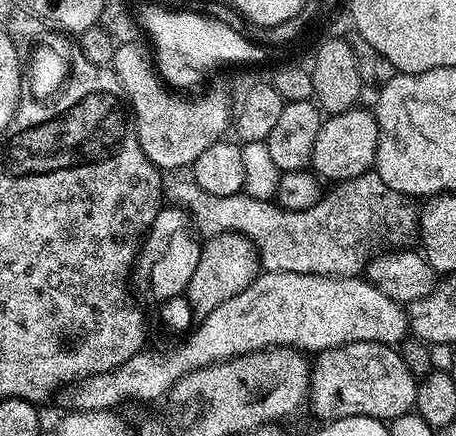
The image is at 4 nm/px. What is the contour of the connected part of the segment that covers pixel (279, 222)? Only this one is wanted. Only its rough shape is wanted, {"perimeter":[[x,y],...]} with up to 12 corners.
{"perimeter":[[374,170],[309,210],[166,185],[204,237],[254,241],[269,272],[358,277],[419,239],[416,201]]}

